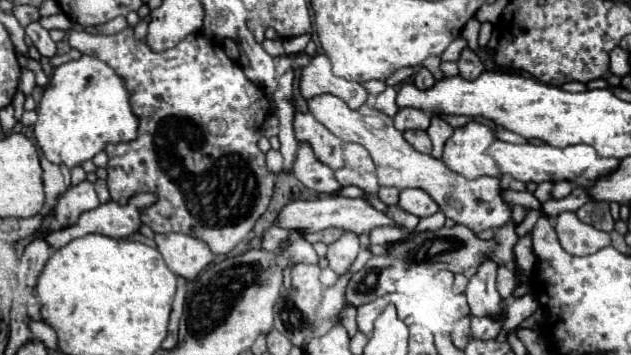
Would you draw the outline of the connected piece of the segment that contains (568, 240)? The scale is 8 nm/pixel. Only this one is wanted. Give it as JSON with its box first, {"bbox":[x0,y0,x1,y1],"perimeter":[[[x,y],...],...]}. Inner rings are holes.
{"bbox":[555,212,611,256],"perimeter":[[[561,212],[555,220],[555,232],[563,250],[573,256],[595,254],[597,250],[611,244],[607,232],[583,224],[581,220],[577,220],[575,212]]]}

